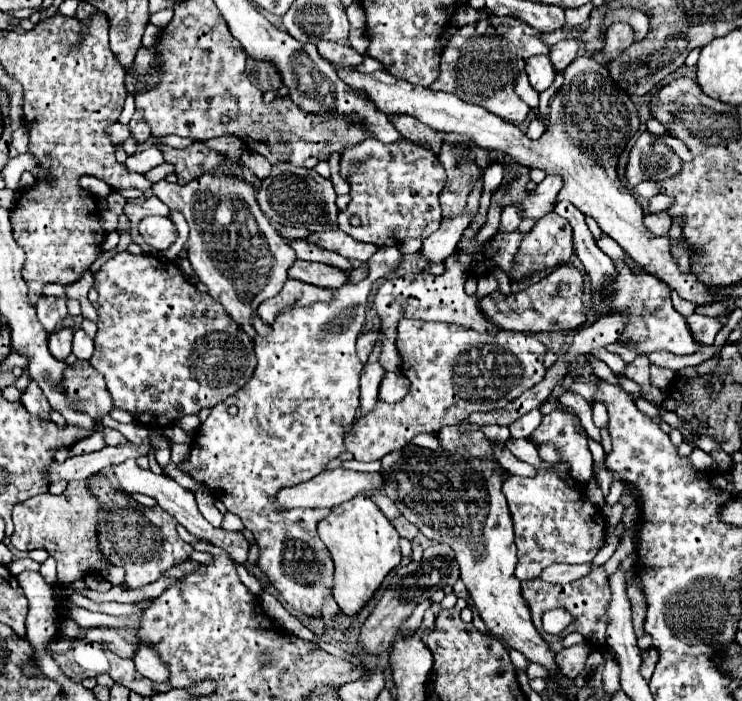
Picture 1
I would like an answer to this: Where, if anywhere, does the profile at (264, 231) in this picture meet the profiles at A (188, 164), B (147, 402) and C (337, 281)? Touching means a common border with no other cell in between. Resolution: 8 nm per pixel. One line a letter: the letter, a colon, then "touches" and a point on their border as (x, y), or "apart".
A: touches (199, 175)
B: touches (224, 310)
C: touches (290, 267)

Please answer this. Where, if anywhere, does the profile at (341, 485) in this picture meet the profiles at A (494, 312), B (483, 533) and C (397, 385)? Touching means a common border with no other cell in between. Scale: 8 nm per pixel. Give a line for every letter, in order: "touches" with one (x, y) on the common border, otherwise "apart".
A: apart
B: touches (382, 478)
C: apart

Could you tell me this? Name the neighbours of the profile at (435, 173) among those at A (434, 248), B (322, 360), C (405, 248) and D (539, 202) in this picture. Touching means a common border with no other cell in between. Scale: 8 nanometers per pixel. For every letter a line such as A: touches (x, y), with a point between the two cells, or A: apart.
A: touches (435, 231)
B: touches (388, 245)
C: touches (410, 237)
D: apart

